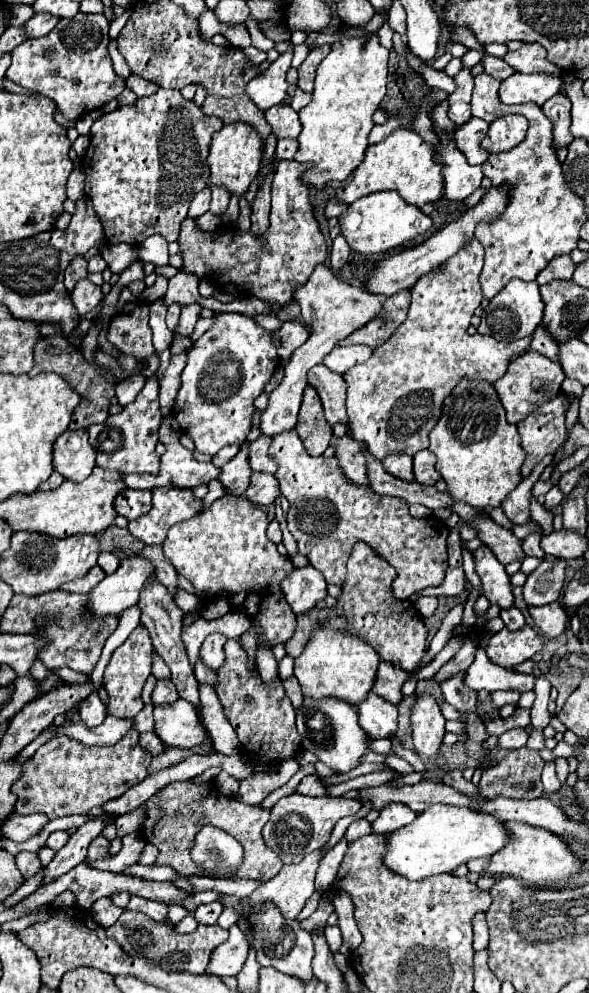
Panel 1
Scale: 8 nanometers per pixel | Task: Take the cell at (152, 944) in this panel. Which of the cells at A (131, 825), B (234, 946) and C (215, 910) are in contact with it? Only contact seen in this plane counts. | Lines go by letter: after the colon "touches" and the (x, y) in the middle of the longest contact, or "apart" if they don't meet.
A: apart
B: touches (214, 948)
C: touches (207, 924)

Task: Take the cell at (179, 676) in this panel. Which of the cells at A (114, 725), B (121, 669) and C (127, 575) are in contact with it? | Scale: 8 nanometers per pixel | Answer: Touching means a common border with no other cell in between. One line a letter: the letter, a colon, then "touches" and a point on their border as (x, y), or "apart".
A: apart
B: touches (149, 635)
C: touches (142, 588)

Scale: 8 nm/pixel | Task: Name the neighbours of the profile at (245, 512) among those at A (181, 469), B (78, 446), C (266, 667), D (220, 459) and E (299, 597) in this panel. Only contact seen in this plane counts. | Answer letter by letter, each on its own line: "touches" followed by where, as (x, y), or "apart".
A: apart
B: apart
C: touches (257, 651)
D: apart
E: touches (285, 595)

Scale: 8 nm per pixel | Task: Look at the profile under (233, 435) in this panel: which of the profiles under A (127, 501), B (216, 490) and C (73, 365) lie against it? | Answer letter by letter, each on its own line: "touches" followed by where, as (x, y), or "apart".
A: apart
B: apart
C: apart

